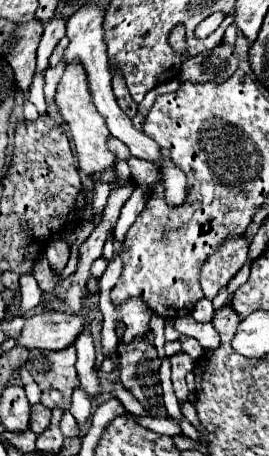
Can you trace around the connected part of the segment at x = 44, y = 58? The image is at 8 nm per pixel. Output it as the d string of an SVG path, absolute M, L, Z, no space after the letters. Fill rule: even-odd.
M52 18L46 26L44 26L44 34L42 40L38 44L38 58L36 58L36 74L42 74L48 70L48 58L52 54L52 50L56 48L56 44L60 42L60 38L66 34L66 22L62 18Z

